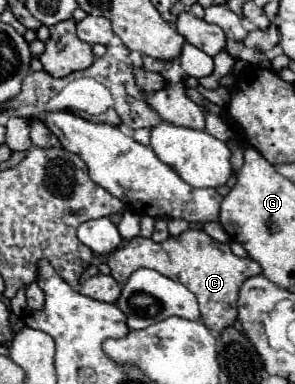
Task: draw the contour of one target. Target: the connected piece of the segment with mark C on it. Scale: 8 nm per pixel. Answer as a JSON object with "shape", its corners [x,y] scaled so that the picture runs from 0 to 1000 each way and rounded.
{"shape":[[[631,599],[590,620],[569,620],[556,630],[515,630],[508,620],[461,615],[434,630],[420,630],[407,646],[393,646],[366,667],[366,693],[373,714],[400,740],[427,740],[427,724],[468,698],[508,698],[542,708],[549,719],[597,729],[624,740],[671,781],[678,792],[678,818],[692,823],[692,844],[705,854],[732,854],[732,865],[753,865],[759,854],[786,849],[793,833],[807,828],[800,813],[800,776],[807,776],[807,750],[834,724],[875,719],[881,688],[861,682],[854,672],[807,672],[786,661],[773,635],[746,635],[719,625],[698,604],[685,599]]]}

